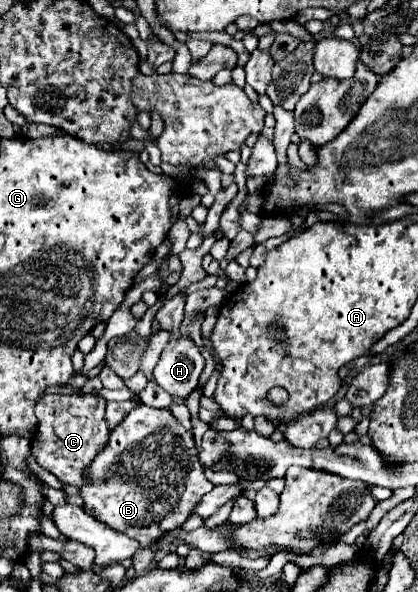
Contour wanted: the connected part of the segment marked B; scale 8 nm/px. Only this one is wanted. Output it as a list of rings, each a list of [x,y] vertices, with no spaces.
[[[138,405],[132,409],[126,419],[110,433],[106,447],[86,467],[84,481],[90,481],[80,487],[84,511],[94,519],[106,523],[106,527],[136,539],[140,543],[140,549],[152,545],[154,541],[160,541],[164,533],[180,529],[184,521],[194,513],[202,497],[214,489],[214,485],[204,477],[192,433],[178,425],[168,409],[152,409],[148,405]]]

